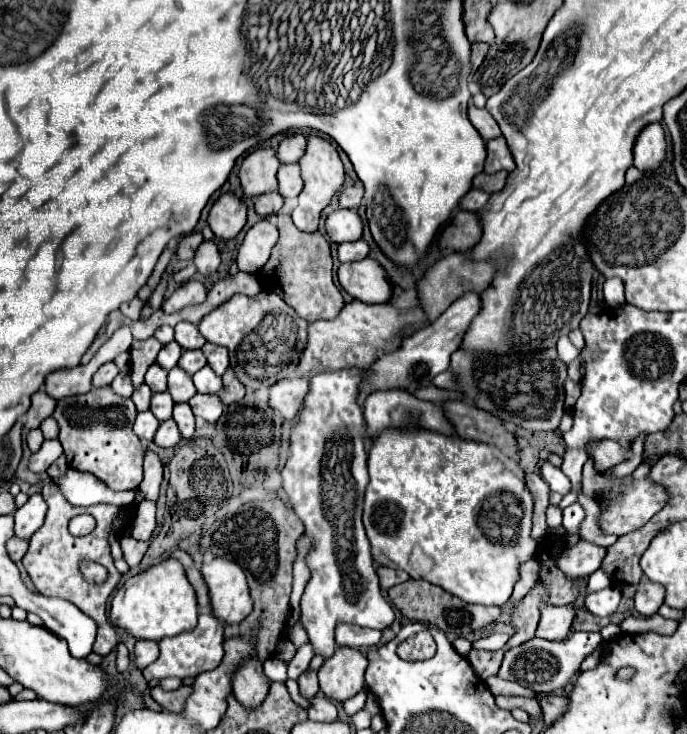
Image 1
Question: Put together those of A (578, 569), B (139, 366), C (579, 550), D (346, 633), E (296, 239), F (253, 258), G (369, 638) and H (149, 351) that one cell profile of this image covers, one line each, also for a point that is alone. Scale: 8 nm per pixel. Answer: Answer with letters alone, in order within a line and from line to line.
A C
B H
D G
E
F

